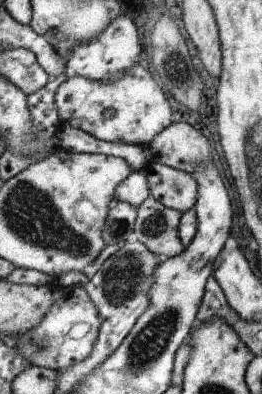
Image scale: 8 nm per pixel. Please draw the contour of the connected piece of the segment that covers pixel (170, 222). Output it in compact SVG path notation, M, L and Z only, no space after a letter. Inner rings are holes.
M150 195L137 207L132 238L144 244L154 256L178 256L186 250L178 235L181 212L166 208Z

